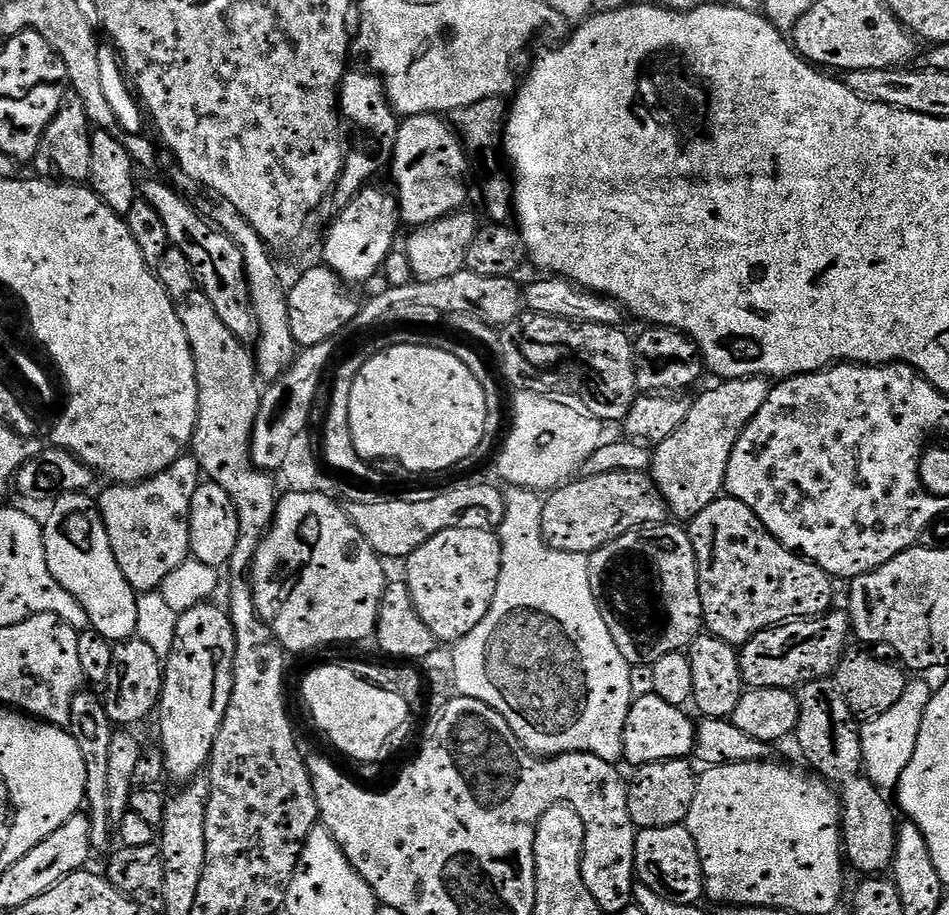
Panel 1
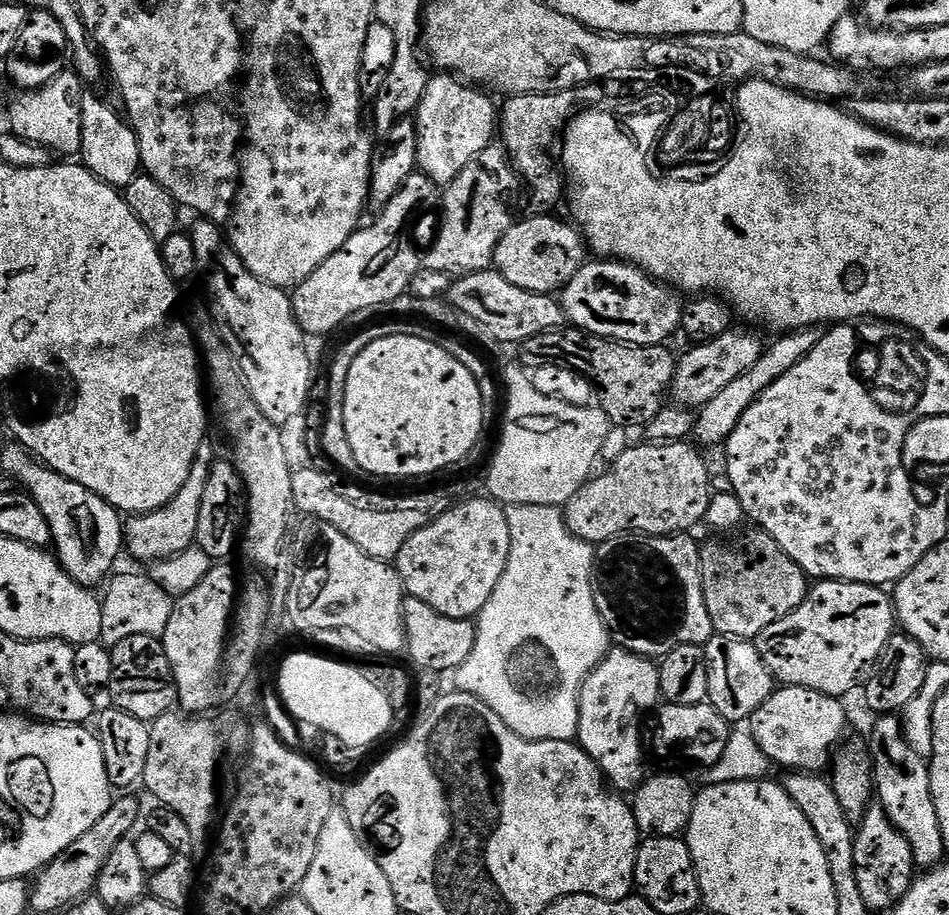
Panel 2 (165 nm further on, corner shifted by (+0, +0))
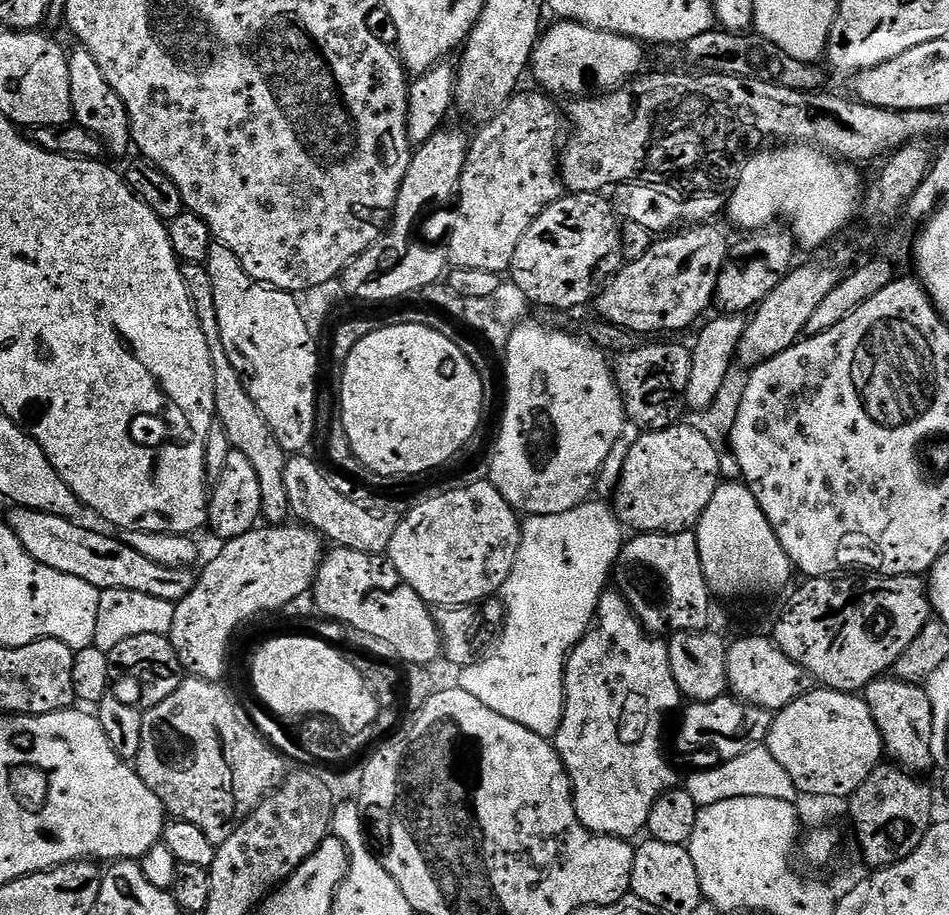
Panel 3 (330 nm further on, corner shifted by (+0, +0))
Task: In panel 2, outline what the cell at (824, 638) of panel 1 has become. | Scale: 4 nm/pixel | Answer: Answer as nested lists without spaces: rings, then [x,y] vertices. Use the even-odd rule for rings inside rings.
[[[822,580],[808,589],[808,597],[786,618],[766,626],[754,641],[766,670],[770,670],[773,681],[790,688],[818,690],[827,696],[844,698],[856,688],[856,683],[876,667],[886,642],[898,628],[894,600],[883,587],[874,584],[859,584],[849,580]]]

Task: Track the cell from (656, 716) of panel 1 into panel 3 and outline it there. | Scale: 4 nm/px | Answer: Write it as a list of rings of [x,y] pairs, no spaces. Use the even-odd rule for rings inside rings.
[[[731,694],[714,698],[710,702],[695,702],[683,709],[680,733],[676,736],[676,748],[680,752],[713,752],[721,761],[738,758],[752,748],[763,745],[768,739],[773,713],[753,704],[743,704]]]

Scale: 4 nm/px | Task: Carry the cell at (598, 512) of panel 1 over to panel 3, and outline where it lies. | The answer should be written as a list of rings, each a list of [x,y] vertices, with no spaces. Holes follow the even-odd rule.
[[[677,422],[661,432],[644,432],[631,447],[614,495],[614,511],[625,529],[636,534],[687,532],[695,529],[706,506],[710,506],[710,498],[714,498],[714,490],[722,482],[721,453],[716,452],[711,438],[706,433],[684,423]]]

